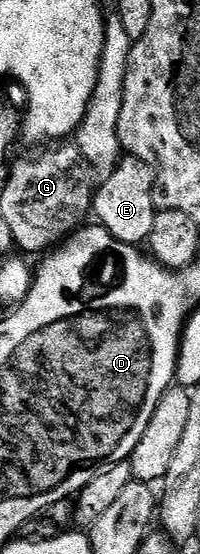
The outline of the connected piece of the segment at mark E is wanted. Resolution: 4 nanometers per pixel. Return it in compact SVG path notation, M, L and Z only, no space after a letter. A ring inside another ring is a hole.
M124 157L119 165L98 183L93 214L98 225L104 226L117 240L132 244L143 244L153 232L157 211L157 183L155 174L141 160Z

